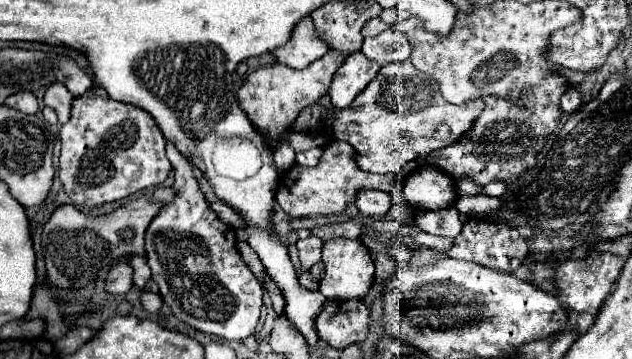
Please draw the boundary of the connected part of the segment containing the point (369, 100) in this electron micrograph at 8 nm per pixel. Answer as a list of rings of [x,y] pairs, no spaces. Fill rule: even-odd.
[[[401,61],[401,63],[389,63],[385,67],[381,67],[379,75],[367,85],[367,89],[363,89],[355,101],[347,107],[347,109],[337,109],[333,107],[331,111],[323,111],[323,107],[319,107],[319,103],[313,103],[311,107],[305,107],[299,113],[299,119],[295,119],[295,123],[291,123],[293,131],[299,133],[307,133],[307,135],[319,135],[329,131],[329,135],[333,139],[343,139],[347,143],[351,143],[355,147],[355,163],[359,163],[359,167],[363,171],[369,173],[401,173],[401,169],[411,163],[411,161],[423,161],[431,151],[447,147],[451,143],[455,143],[467,129],[471,129],[471,123],[475,123],[475,119],[481,115],[483,111],[483,99],[471,99],[463,105],[451,105],[441,97],[439,85],[437,81],[433,81],[429,75],[423,75],[423,71],[417,71],[411,61]],[[327,115],[337,115],[335,119],[331,119],[331,123],[327,123]]]

